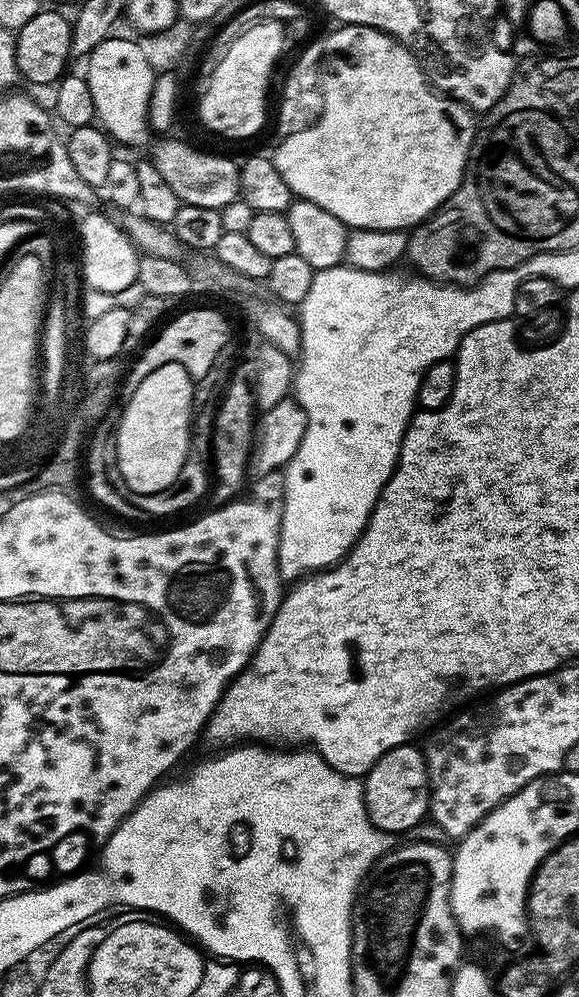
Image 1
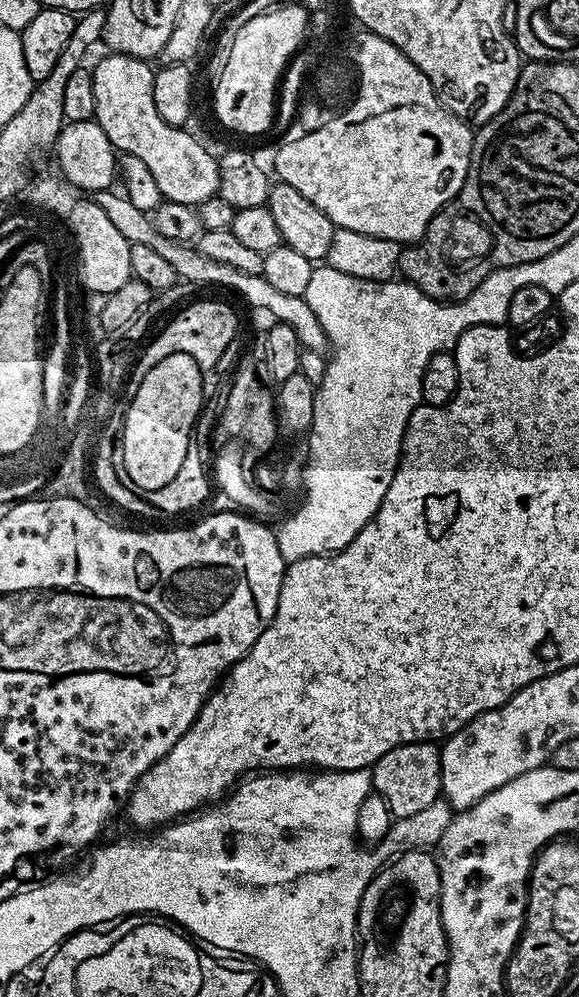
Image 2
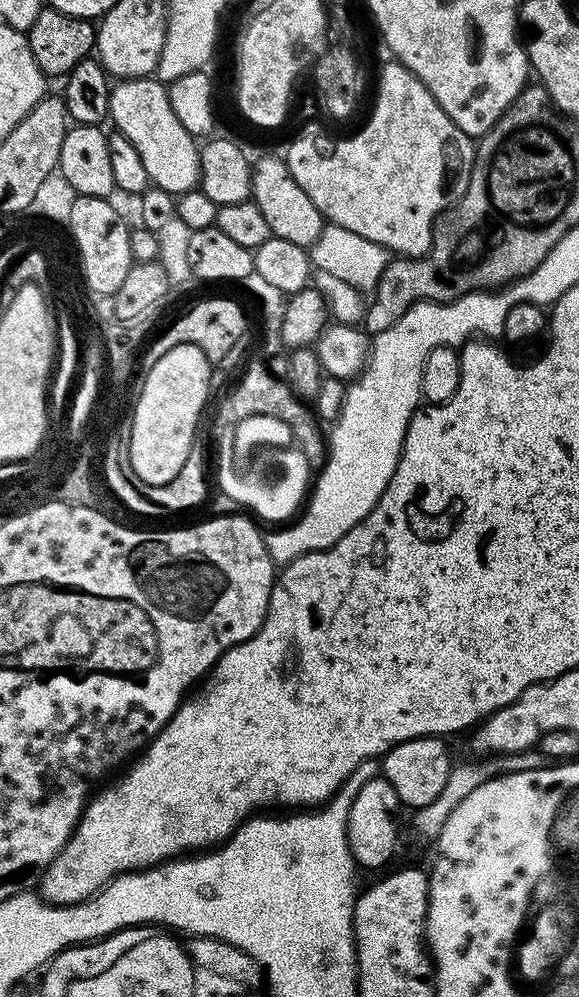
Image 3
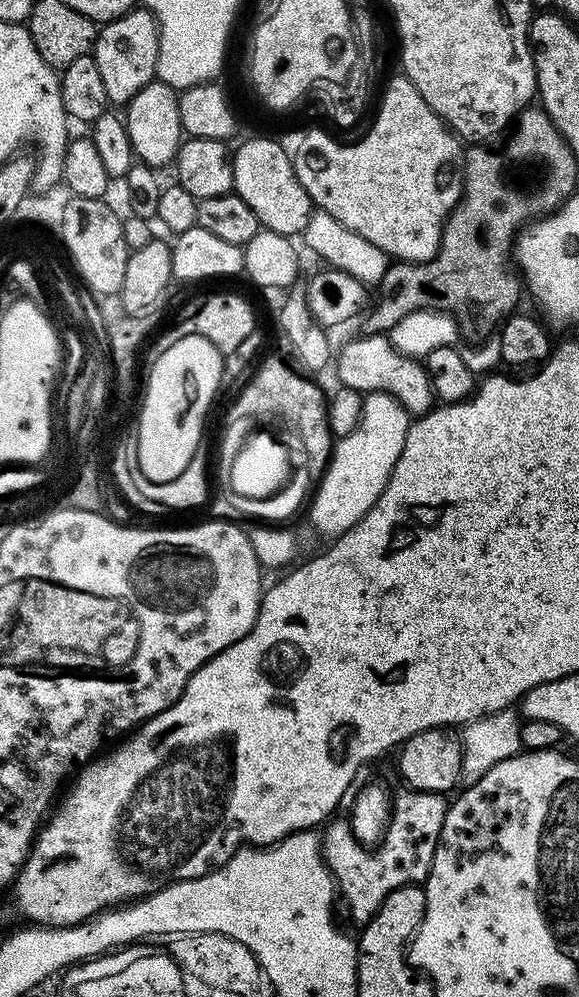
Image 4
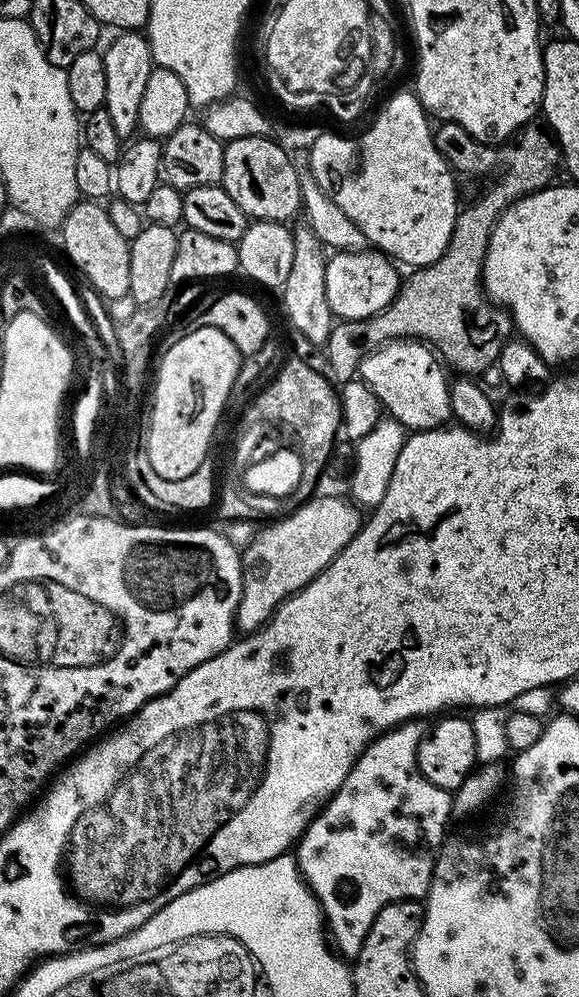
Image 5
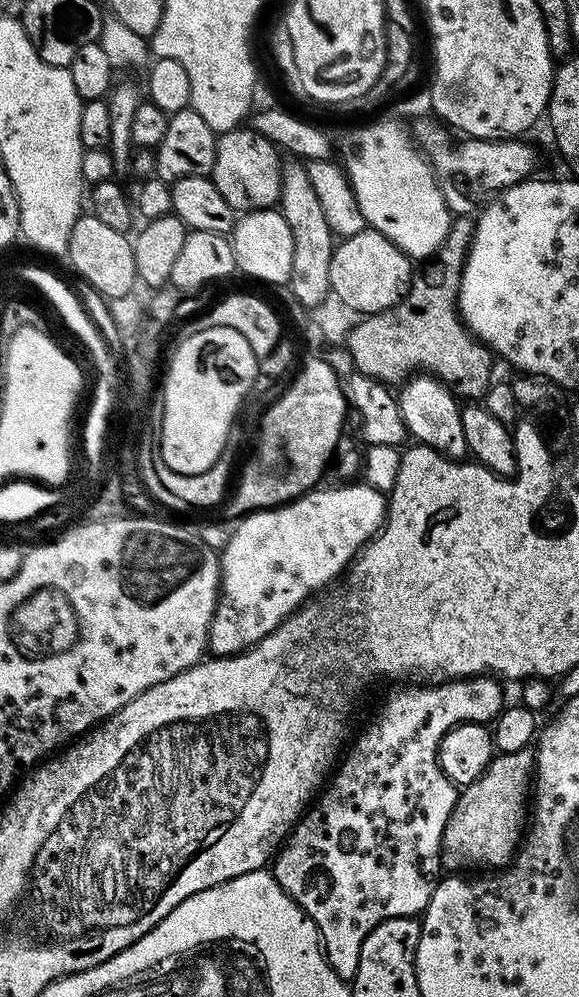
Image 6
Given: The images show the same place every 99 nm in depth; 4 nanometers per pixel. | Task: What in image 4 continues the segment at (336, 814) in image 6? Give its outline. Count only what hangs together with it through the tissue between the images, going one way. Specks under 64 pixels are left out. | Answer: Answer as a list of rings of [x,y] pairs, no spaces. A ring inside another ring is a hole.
[[[403,791],[391,797],[391,820],[384,839],[375,847],[360,844],[351,832],[349,821],[344,818],[333,819],[322,832],[324,865],[338,885],[339,895],[340,892],[344,895],[349,914],[360,926],[368,923],[380,903],[394,890],[407,884],[423,885],[434,862],[434,850],[442,834],[442,822],[448,813],[449,801],[438,792]]]

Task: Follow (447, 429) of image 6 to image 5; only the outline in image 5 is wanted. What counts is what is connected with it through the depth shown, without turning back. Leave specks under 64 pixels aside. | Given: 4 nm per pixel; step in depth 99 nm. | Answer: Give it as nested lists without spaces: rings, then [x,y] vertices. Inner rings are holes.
[[[390,340],[369,352],[372,353],[361,359],[358,376],[370,386],[391,419],[398,421],[409,433],[442,428],[452,420],[450,376],[429,345],[418,340]]]

